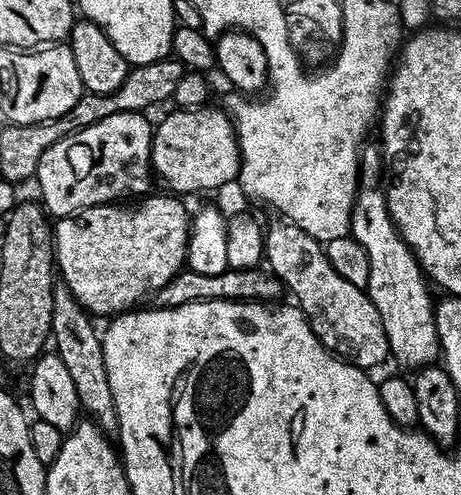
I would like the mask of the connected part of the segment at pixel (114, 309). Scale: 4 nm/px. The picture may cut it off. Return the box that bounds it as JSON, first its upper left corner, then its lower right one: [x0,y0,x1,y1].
[54,193,190,317]

